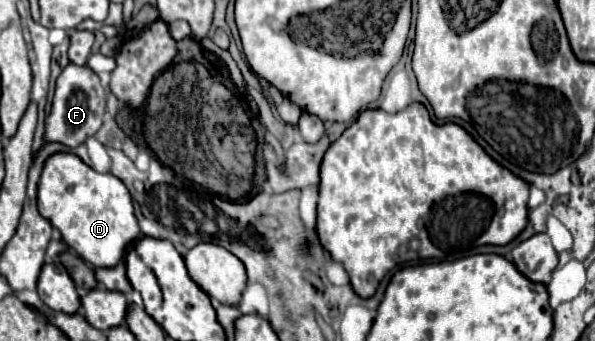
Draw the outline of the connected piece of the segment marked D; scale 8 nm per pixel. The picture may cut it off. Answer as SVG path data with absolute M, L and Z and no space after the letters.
M56 152L42 168L38 182L38 212L60 230L62 240L94 268L112 266L124 258L124 248L140 236L134 206L124 182L112 174L100 174L76 154Z

